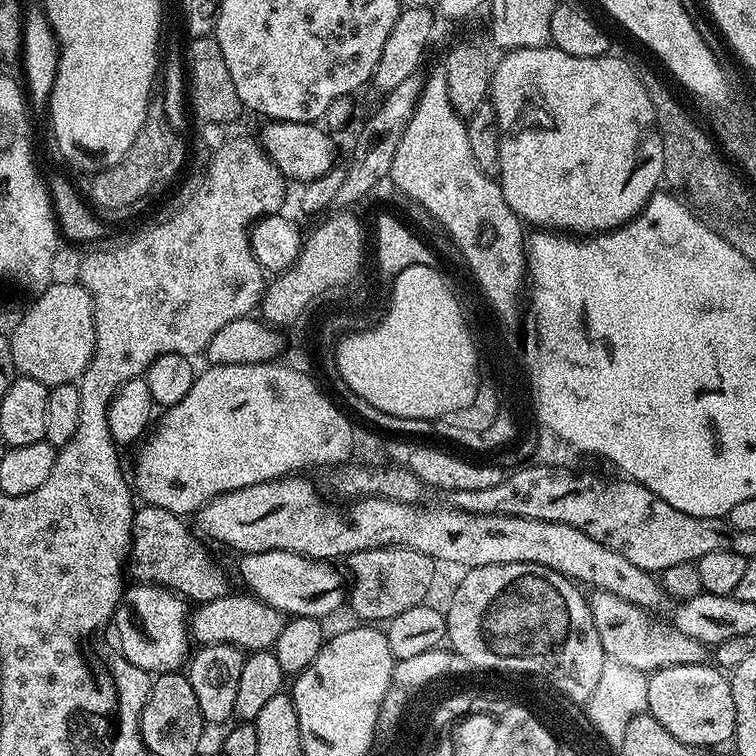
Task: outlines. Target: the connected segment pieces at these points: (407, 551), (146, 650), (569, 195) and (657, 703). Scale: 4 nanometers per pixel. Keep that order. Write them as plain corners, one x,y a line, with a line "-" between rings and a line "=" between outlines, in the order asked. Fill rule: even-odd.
371,548
347,557
347,575
350,587
346,592
346,604
360,622
387,622
393,620
402,610
425,603
428,591
436,580
437,561
431,560
422,550
413,548
=
136,582
125,591
111,627
116,628
116,644
121,656
149,674
177,671
189,659
190,608
184,597
159,584
=
545,46
542,48
523,48
522,50
514,50
513,52
504,52
501,55
500,65
495,65
492,74
492,86
490,89
490,103
493,112
496,115
497,130
500,132
500,168
498,179
500,189
506,198
506,202
510,206
510,210
514,210
514,214
519,216
525,225
535,226
540,230
559,230
565,234
595,234
598,232
610,232
613,228
621,228
628,220
632,220
646,206
646,202
661,187
664,179
663,174
663,156
662,156
662,138
659,137
658,126
655,124
654,107
650,102
650,95
646,92
646,86
641,80
641,73
636,73
626,61
620,56
612,56
613,54
605,54
603,56
591,56
590,58
574,58
574,54
566,54
562,50
=
708,662
702,664
672,664
668,668
659,668
657,672
651,673
648,678
648,712
658,723
666,726
666,730
670,730
670,734
674,734
674,738
678,738
682,743
689,746
701,744
702,747
708,748
711,744
724,744
727,740
729,743
736,735
736,711
734,710
734,694
732,693
731,679
719,667
713,666

